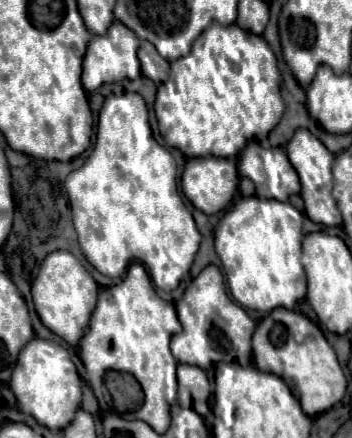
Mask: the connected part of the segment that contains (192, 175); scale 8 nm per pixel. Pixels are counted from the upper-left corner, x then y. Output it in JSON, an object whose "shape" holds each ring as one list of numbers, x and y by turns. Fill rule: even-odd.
{"shape":[[189,158,181,176,183,194,205,214,227,208,237,184,237,164,229,158]]}

